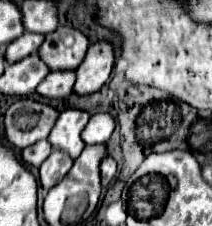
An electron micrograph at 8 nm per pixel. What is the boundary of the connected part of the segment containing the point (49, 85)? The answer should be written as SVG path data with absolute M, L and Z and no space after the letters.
M57 70L57 72L49 72L49 76L45 76L45 80L37 86L35 92L49 100L67 98L73 92L73 84L75 84L75 72Z

